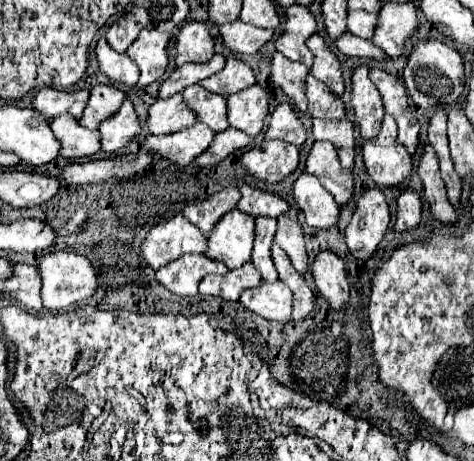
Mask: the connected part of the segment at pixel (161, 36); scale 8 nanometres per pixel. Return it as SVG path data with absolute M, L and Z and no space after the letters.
M143 28L137 40L125 52L141 72L137 86L149 86L159 80L167 68L167 44L171 40L169 32L159 32L157 28Z

